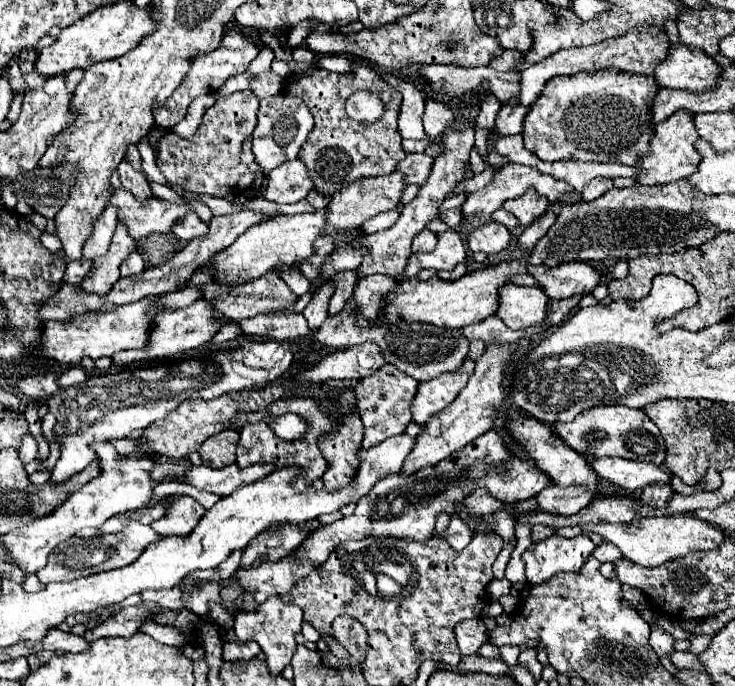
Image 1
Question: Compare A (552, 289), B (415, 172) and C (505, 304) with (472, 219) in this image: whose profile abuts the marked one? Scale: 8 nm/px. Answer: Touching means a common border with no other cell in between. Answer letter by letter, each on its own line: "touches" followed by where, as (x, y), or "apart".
A: apart
B: apart
C: apart

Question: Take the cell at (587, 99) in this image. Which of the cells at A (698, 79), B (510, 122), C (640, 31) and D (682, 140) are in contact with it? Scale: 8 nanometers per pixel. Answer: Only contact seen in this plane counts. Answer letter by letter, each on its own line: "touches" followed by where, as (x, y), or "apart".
A: touches (656, 81)
B: touches (523, 120)
C: touches (589, 72)
D: touches (649, 146)

